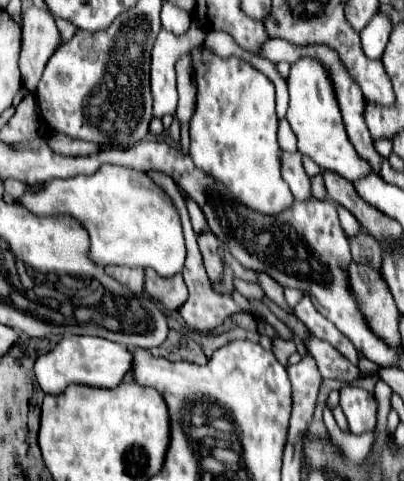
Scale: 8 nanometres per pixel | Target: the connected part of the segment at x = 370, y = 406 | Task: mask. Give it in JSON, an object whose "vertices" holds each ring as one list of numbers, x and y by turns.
{"vertices":[[351,385,343,387,341,389,341,409,353,433,367,433,375,429,377,401,365,389,351,387]]}

